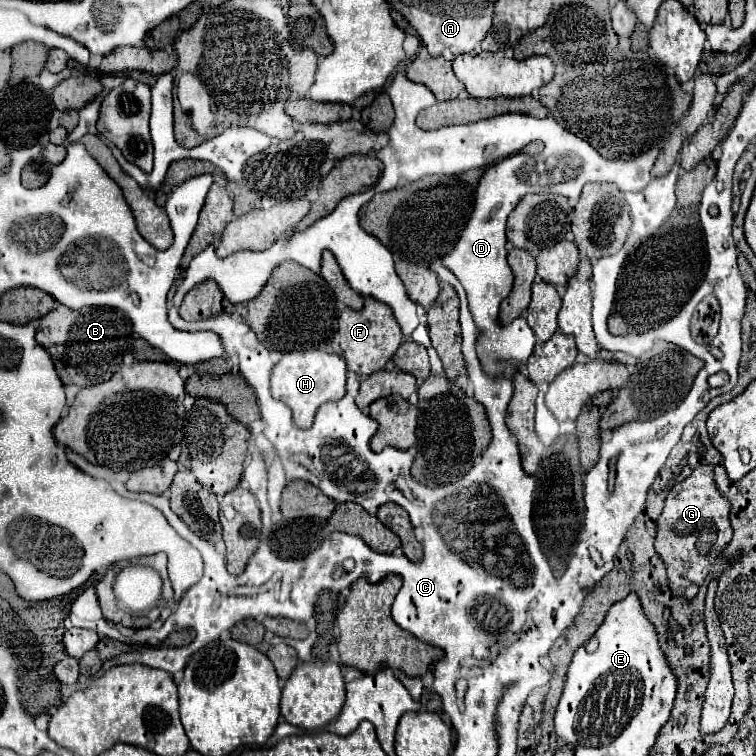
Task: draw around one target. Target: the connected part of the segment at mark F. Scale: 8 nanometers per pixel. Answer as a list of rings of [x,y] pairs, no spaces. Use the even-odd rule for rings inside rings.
[[[365,298],[363,310],[345,308],[339,316],[339,330],[333,336],[333,352],[345,358],[347,368],[359,376],[369,376],[377,370],[383,370],[387,360],[395,354],[403,340],[403,332],[389,306],[375,298]],[[397,344],[397,346],[393,346]]]

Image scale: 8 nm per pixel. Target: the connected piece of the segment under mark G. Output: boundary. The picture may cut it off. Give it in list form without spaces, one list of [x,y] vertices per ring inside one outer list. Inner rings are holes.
[[[697,466],[691,476],[669,490],[663,512],[657,520],[655,550],[661,556],[673,596],[695,598],[699,586],[713,568],[717,556],[731,540],[729,502],[721,498],[713,484],[713,466]]]

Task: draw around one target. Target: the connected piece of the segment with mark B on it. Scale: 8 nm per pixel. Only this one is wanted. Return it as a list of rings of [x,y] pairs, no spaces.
[[[59,304],[41,318],[37,328],[37,342],[51,354],[61,382],[65,386],[77,384],[79,388],[109,380],[121,364],[121,356],[131,348],[131,336],[133,328],[123,312],[95,306],[71,310]]]

